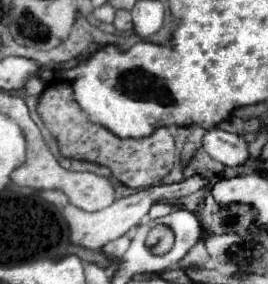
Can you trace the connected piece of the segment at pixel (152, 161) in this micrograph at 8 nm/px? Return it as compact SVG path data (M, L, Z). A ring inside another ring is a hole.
M58 80L58 82L50 82L38 98L38 114L46 124L46 128L50 130L50 134L56 138L62 156L106 166L112 170L116 180L120 180L130 188L148 188L152 184L162 182L162 178L174 166L174 138L170 136L168 128L162 126L146 138L122 140L112 132L108 132L106 128L90 124L86 114L78 108L72 96L74 92L70 82Z

